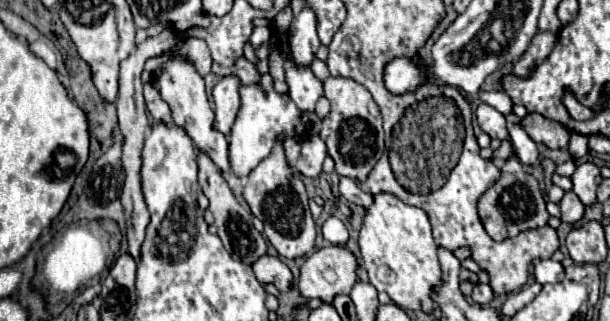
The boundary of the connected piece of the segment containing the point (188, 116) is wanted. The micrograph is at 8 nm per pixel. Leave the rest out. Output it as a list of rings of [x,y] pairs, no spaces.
[[[172,49],[164,51],[162,55],[168,55],[168,59],[156,69],[156,85],[158,91],[162,95],[162,99],[170,105],[172,109],[172,117],[174,123],[184,127],[186,133],[190,135],[190,139],[194,141],[196,147],[200,147],[202,151],[206,151],[210,155],[210,159],[214,161],[214,165],[222,171],[222,173],[230,173],[230,157],[228,157],[228,139],[224,135],[220,135],[218,131],[212,129],[212,121],[214,121],[214,111],[210,107],[210,101],[206,97],[206,89],[204,89],[204,79],[202,75],[196,71],[196,67],[186,59],[180,57],[178,53],[174,53]]]

